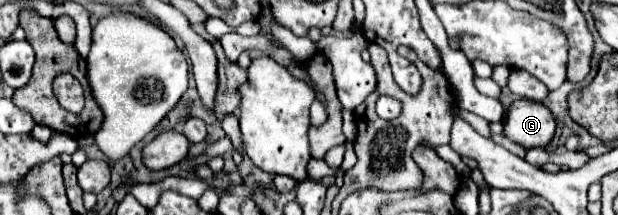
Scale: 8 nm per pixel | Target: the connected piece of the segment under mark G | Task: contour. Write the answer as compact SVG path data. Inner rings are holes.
M516 100L504 120L504 136L518 142L524 150L546 148L556 132L552 112L534 100Z

